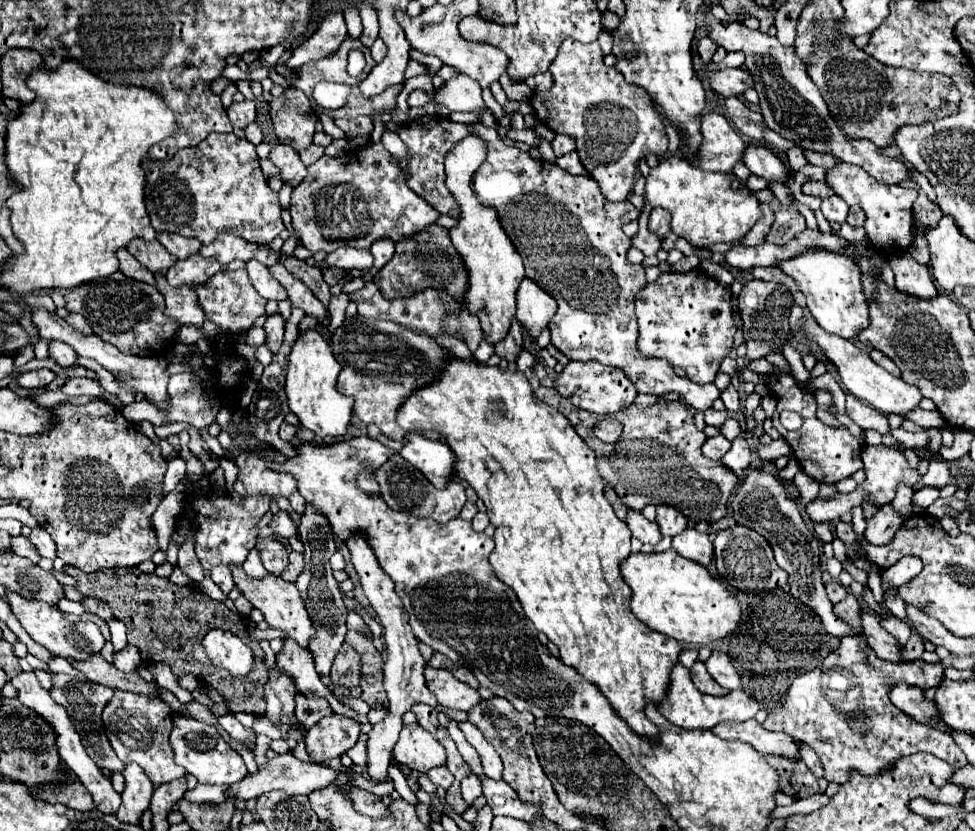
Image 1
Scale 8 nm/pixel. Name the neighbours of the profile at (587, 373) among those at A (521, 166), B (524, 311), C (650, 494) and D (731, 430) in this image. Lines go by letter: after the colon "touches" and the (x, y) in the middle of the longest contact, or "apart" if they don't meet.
A: touches (610, 365)
B: apart
C: touches (564, 396)
D: apart

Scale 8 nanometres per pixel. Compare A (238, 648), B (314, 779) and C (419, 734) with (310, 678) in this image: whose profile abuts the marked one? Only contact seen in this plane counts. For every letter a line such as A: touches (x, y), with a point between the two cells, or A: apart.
A: apart
B: apart
C: apart

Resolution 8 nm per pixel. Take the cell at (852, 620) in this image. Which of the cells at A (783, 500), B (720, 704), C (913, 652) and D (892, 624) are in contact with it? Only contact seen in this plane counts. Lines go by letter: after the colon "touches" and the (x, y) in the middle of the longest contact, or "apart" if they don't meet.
A: touches (843, 621)
B: apart
C: apart
D: apart

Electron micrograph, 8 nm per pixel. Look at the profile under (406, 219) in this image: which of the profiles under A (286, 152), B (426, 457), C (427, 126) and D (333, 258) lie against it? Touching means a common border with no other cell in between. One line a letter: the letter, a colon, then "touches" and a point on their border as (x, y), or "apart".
A: touches (303, 178)
B: apart
C: touches (420, 195)
D: touches (349, 246)

